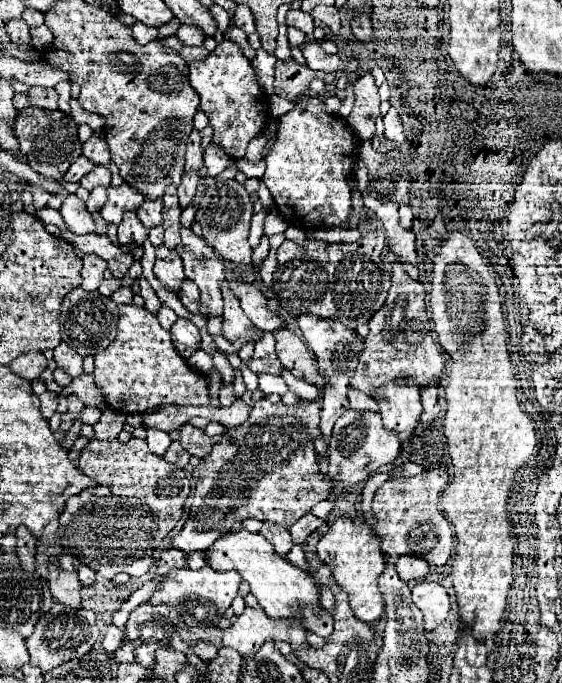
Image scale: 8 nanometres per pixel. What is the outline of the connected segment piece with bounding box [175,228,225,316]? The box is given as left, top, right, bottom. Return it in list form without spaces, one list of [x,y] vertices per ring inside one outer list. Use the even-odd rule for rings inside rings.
[[[181,228],[181,242],[175,250],[183,258],[185,278],[199,286],[201,304],[209,306],[209,316],[221,316],[223,296],[219,286],[225,280],[223,260],[191,228]]]

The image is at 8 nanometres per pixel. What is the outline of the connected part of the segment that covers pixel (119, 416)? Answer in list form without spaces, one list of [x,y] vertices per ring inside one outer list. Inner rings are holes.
[[[107,410],[107,412],[103,412],[101,420],[93,426],[95,428],[95,438],[97,440],[113,440],[123,430],[123,424],[125,424],[125,414],[123,412]]]

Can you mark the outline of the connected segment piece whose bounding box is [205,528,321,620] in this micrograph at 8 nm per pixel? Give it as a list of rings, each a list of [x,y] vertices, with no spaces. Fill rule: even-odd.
[[[245,528],[237,532],[229,532],[221,536],[207,552],[205,552],[207,564],[213,570],[237,570],[241,578],[251,586],[251,594],[257,598],[261,608],[267,612],[267,616],[273,618],[289,618],[293,616],[299,620],[299,608],[311,606],[313,610],[319,610],[319,588],[311,574],[303,572],[301,568],[287,562],[283,556],[279,556],[273,546],[261,536],[253,534]]]

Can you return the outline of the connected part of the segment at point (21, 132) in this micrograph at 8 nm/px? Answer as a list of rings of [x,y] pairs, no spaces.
[[[25,108],[15,118],[15,136],[21,152],[27,156],[27,164],[49,180],[59,180],[69,170],[69,164],[81,156],[81,142],[77,136],[77,124],[61,110],[49,112],[41,108]]]

